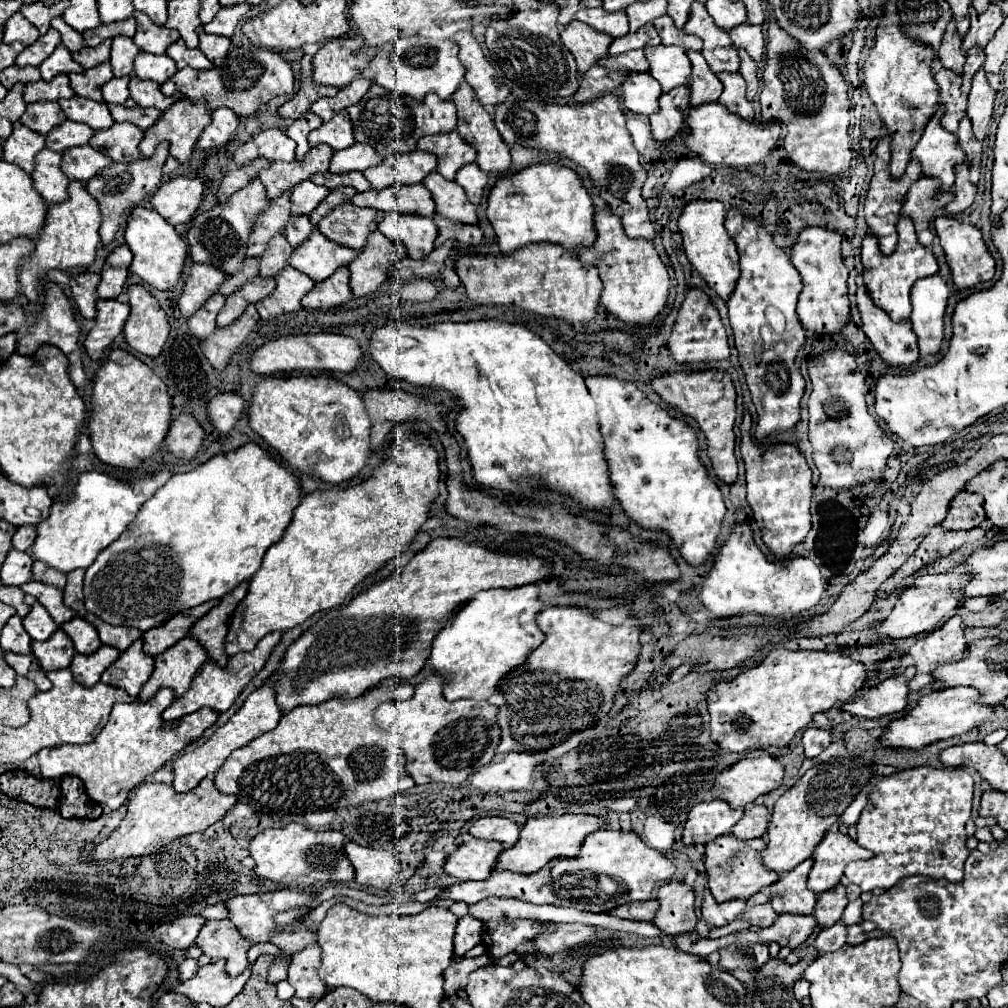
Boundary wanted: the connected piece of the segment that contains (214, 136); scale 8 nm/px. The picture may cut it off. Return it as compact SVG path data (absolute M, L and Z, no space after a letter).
M220 107L210 111L210 125L202 131L200 139L198 139L198 147L200 149L214 149L214 147L222 147L232 133L238 127L238 115L234 115L232 109Z

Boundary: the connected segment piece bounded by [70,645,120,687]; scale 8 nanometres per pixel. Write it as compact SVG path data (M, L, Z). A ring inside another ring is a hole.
M100 645L98 653L90 653L90 655L76 653L70 663L74 679L84 687L92 687L94 683L100 681L100 675L108 669L108 665L118 659L118 655L120 651L112 645Z

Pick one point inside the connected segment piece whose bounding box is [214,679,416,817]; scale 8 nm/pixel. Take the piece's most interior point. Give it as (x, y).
(305, 764)

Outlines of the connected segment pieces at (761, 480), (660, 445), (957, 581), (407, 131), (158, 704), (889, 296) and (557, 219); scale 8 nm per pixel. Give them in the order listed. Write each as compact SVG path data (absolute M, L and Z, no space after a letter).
M746 413L742 431L742 459L746 463L746 485L748 485L748 503L754 511L758 529L768 549L784 557L792 551L794 545L802 543L810 531L810 499L812 499L812 471L796 445L776 443L762 447L750 439L750 417Z
M588 373L582 377L598 407L604 459L616 499L638 525L666 531L688 563L704 565L720 535L726 507L718 485L698 457L696 431L652 403L632 381Z
M946 573L946 575L922 575L916 577L910 587L904 587L900 593L892 613L880 621L870 625L870 629L880 637L880 639L906 639L906 637L916 637L920 633L930 633L938 629L946 619L956 615L960 609L964 611L982 611L992 605L994 599L988 597L962 597L958 593L962 589L962 575L960 573Z
M372 83L360 103L348 107L348 113L354 127L354 139L358 143L370 143L382 157L414 151L420 137L456 129L456 107L452 101L438 99L434 93L426 95L422 101L414 101L412 97L392 95L376 83Z
M162 687L148 701L134 703L116 703L112 707L110 719L96 737L96 741L86 745L60 745L42 749L38 753L40 775L44 779L60 779L64 775L76 775L84 781L90 799L106 805L110 809L118 809L128 793L144 783L148 775L158 771L172 755L188 747L192 741L200 739L202 733L212 727L218 719L218 713L210 707L202 707L186 717L176 721L164 721L162 711L174 701L174 689Z
M900 217L898 221L898 245L896 251L892 255L882 255L882 251L876 247L876 239L874 235L866 235L862 241L862 265L864 265L864 283L868 287L870 297L874 299L874 303L884 309L890 319L900 321L900 319L908 319L912 313L912 305L910 305L910 289L918 279L930 277L934 273L938 273L938 261L934 257L934 253L920 245L914 233L914 223L910 217Z
M554 161L536 163L514 175L500 177L488 195L488 221L492 223L502 253L534 243L548 241L564 249L590 247L596 239L592 199L580 177Z

